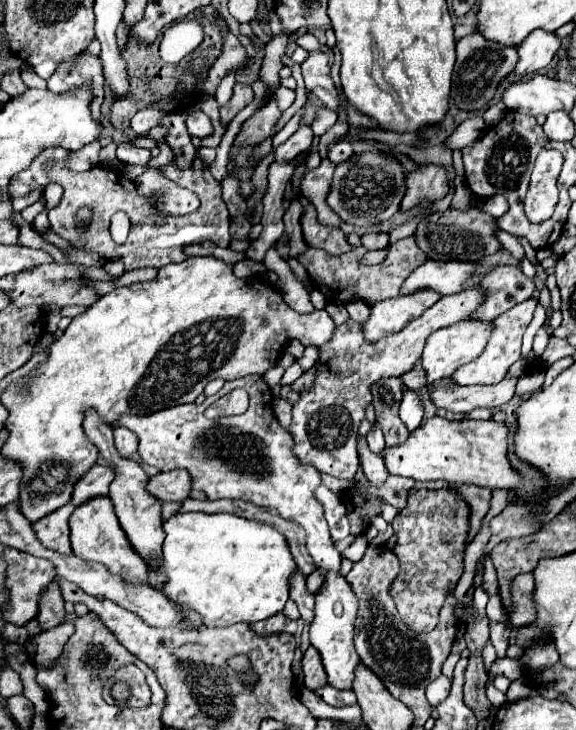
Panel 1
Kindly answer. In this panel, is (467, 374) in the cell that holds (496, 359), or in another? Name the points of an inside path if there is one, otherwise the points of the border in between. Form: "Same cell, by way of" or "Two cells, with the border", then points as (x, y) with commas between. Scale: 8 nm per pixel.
Same cell, by way of (481, 372)

